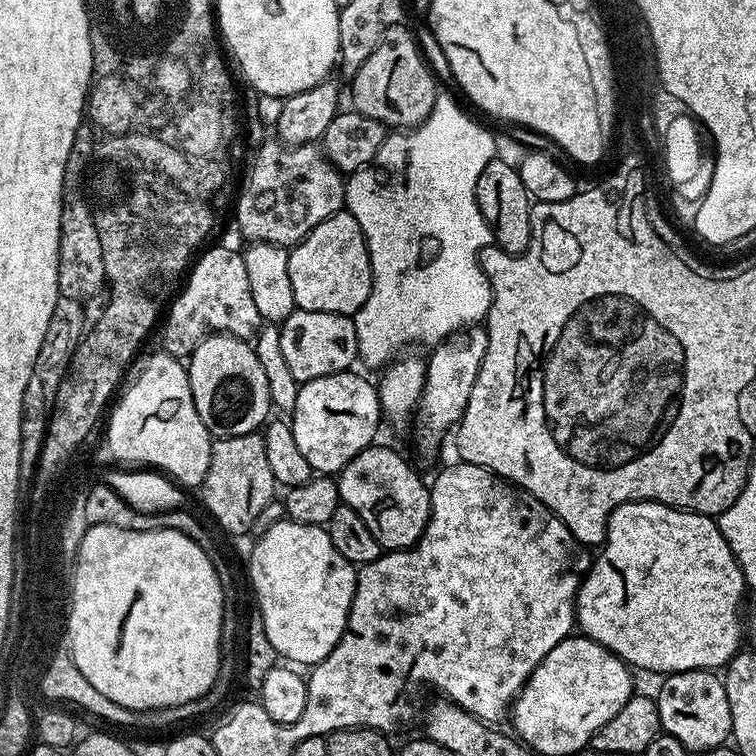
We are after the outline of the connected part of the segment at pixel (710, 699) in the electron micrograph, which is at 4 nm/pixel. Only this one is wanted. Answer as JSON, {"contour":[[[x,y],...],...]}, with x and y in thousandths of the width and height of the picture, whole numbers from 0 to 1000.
{"contour":[[[946,888],[892,889],[877,896],[878,906],[865,925],[870,934],[874,964],[889,974],[911,996],[940,996],[967,975],[966,923],[960,923],[958,901]]]}

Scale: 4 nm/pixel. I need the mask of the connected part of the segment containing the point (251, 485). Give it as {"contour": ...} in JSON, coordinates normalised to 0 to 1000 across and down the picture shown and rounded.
{"contour":[[[343,570],[313,577],[292,577],[282,581],[278,616],[272,622],[272,632],[267,642],[270,667],[275,677],[302,704],[327,705],[332,693],[357,665],[368,651],[362,627],[357,627],[357,611],[352,607],[352,585]]]}

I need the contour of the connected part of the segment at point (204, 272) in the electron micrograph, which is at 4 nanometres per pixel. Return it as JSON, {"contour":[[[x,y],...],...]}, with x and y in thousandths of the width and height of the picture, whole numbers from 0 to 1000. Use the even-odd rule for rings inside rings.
{"contour":[[[280,328],[267,339],[253,351],[254,361],[251,354],[249,372],[238,393],[229,399],[217,429],[216,464],[234,474],[247,472],[272,444],[300,442],[332,451],[347,433],[341,405],[336,405],[336,394],[331,390],[321,337],[307,328]]]}

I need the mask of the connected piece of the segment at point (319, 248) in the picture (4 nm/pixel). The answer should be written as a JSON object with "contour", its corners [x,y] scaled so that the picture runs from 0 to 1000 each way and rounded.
{"contour":[[[458,278],[443,280],[431,294],[421,294],[415,304],[381,335],[384,380],[389,384],[389,399],[396,410],[415,410],[466,418],[492,388],[492,348],[487,340],[487,321],[479,310],[479,299]]]}

